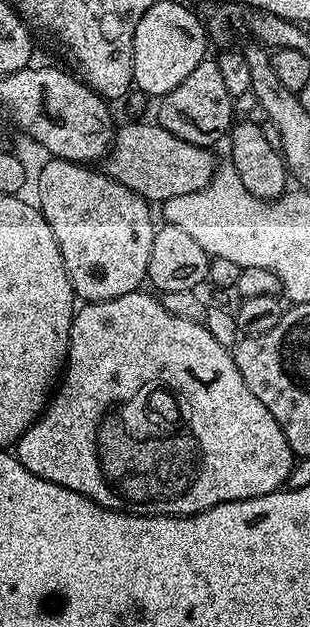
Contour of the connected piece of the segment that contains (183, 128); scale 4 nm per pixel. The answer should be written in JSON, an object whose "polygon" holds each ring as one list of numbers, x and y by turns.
{"polygon":[[211,57,203,59,201,65,197,65,197,69,193,69,193,73,189,73,189,77,185,77,185,81,177,85,177,89,162,96,158,103,157,122,169,129,173,137,181,137,181,141,189,141,198,147,214,148,214,143,222,135,224,138,233,126,233,98,228,89,225,89,224,78,221,77,216,60]]}

